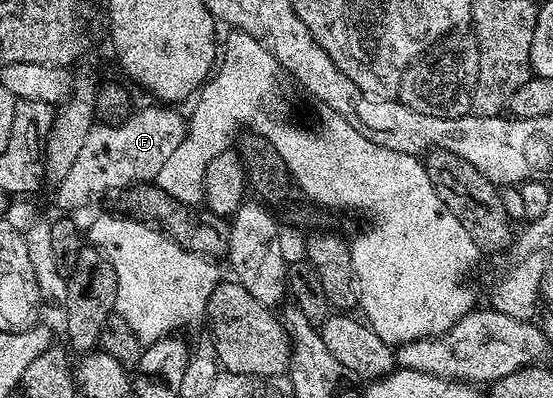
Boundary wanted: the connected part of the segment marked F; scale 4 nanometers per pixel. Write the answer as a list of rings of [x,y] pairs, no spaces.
[[[154,105],[149,109],[136,110],[122,122],[98,122],[87,133],[78,158],[58,183],[53,193],[53,203],[61,213],[73,213],[85,208],[95,197],[107,191],[118,191],[138,183],[156,180],[160,168],[169,156],[183,143],[188,120],[171,107]]]

